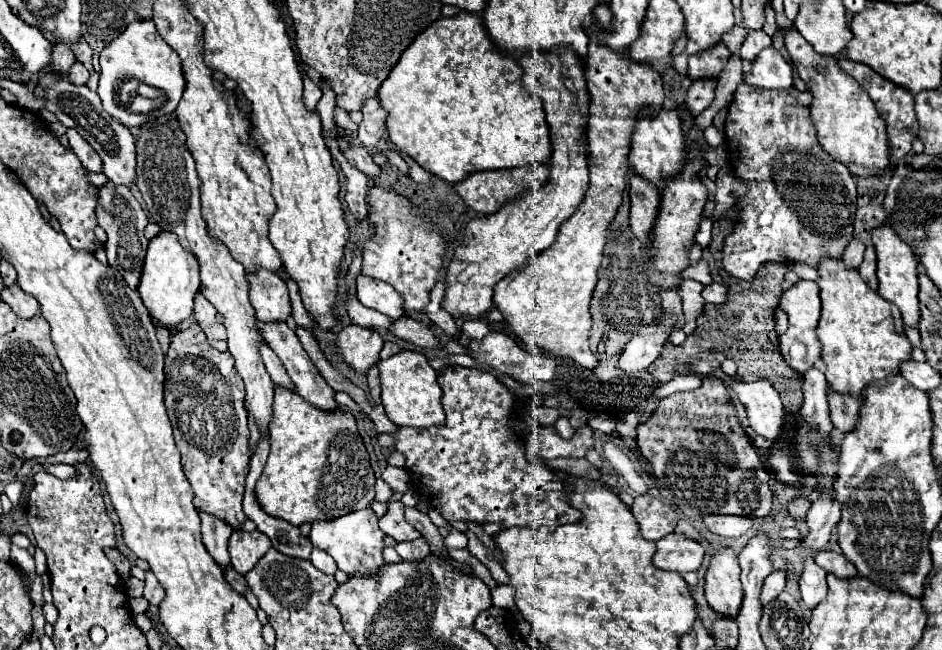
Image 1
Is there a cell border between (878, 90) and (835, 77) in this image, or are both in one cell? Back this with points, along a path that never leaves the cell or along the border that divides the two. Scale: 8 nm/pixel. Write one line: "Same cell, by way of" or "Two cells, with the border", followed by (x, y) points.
Two cells, with the border (837, 58), (839, 68), (862, 86), (862, 89), (869, 94), (874, 102), (879, 116), (883, 118), (887, 127), (891, 160), (894, 165)

